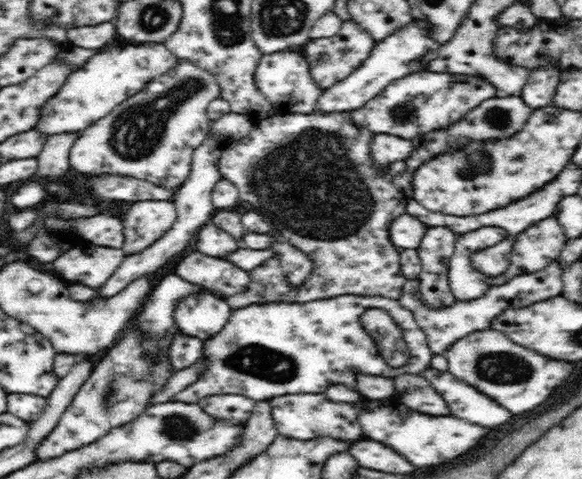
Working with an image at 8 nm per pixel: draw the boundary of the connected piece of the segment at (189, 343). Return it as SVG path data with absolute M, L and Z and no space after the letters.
M177 332L168 347L168 358L172 369L176 372L191 367L197 360L202 359L203 344L204 340L198 337Z

